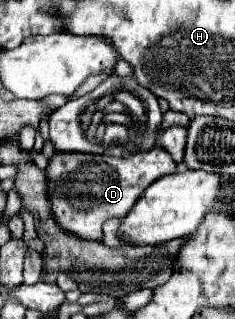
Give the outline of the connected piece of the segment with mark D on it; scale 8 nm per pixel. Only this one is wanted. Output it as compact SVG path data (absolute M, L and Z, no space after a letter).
M162 147L134 153L126 159L88 153L56 153L46 167L48 201L54 221L70 235L102 243L102 223L112 217L126 217L144 189L156 179L176 173L178 163Z

